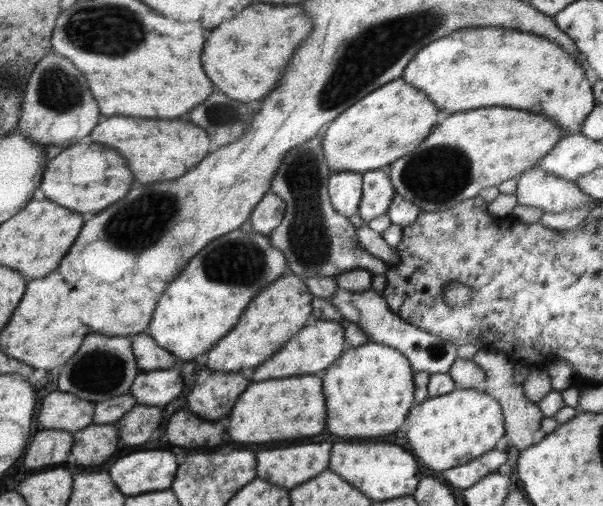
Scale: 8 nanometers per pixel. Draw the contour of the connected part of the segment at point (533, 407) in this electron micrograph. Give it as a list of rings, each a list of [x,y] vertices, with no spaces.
[[[483,348],[475,352],[471,361],[485,371],[485,380],[483,380],[481,390],[489,393],[502,405],[503,416],[506,418],[508,444],[515,446],[519,451],[529,448],[533,444],[533,432],[539,430],[543,416],[537,405],[525,398],[522,385],[513,381],[513,370],[516,366],[505,355]]]

